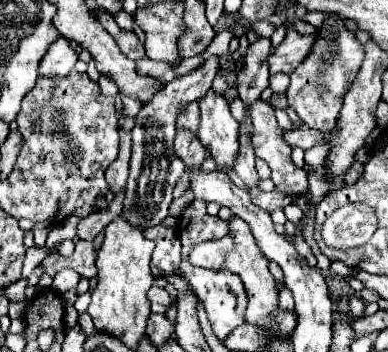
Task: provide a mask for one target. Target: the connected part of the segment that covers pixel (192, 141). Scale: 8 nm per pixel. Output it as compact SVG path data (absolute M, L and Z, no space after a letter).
M180 128L174 138L174 152L184 160L186 166L202 166L202 162L208 156L208 150L204 150L204 144L186 128Z

